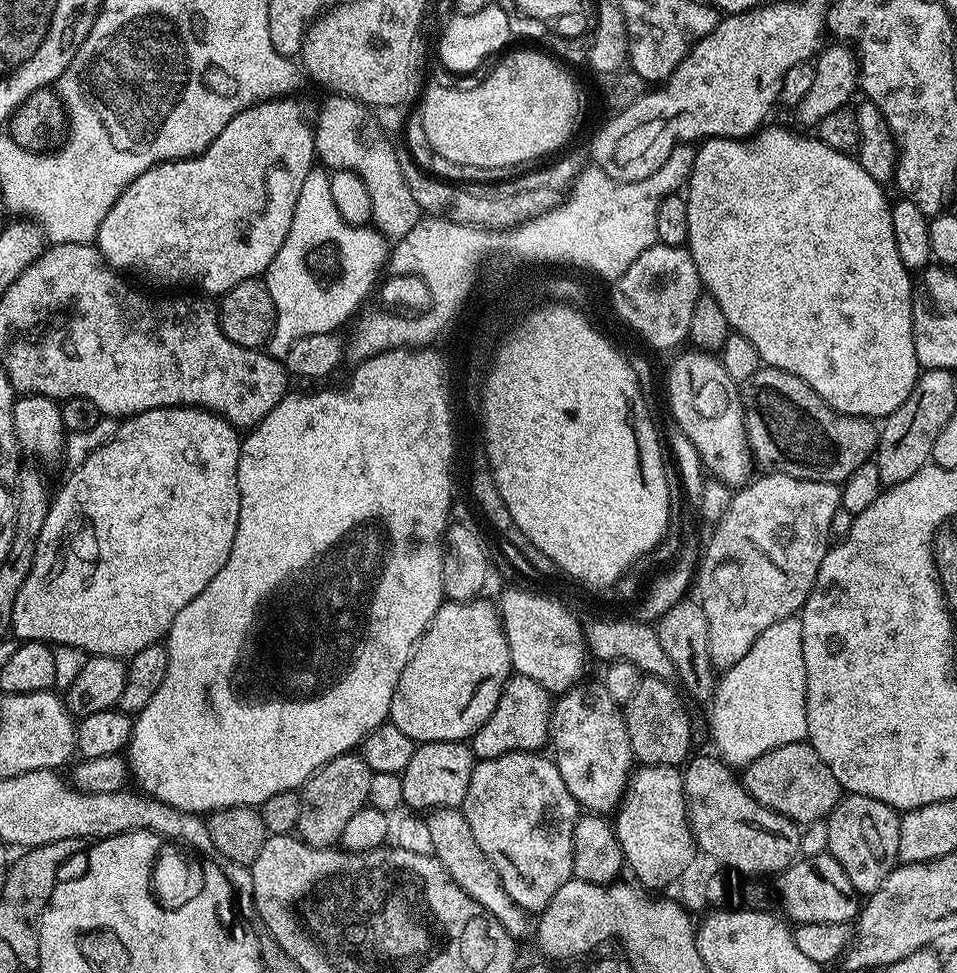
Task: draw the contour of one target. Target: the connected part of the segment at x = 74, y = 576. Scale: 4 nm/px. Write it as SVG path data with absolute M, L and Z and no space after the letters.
M155 408L146 410L137 416L129 416L117 427L112 440L107 440L100 449L90 454L82 466L71 473L72 477L60 488L60 493L51 497L46 514L46 522L42 522L42 534L36 536L36 553L30 574L18 590L18 598L14 598L12 611L13 637L20 642L39 640L49 645L65 644L78 646L89 656L118 656L131 658L146 646L159 644L167 637L174 618L178 613L190 606L206 586L210 586L214 574L226 566L230 558L230 550L234 546L234 534L238 530L238 514L240 513L240 491L238 490L238 462L242 436L223 416L207 412L204 408Z

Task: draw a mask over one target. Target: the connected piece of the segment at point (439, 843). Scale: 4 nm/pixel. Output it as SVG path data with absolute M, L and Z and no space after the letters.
M437 808L427 813L426 822L430 826L432 851L441 866L450 874L450 878L454 878L454 882L458 882L458 886L462 886L462 890L466 890L466 894L474 898L474 902L478 902L490 915L498 918L498 922L502 922L502 926L511 936L523 937L529 917L501 886L500 875L490 858L486 858L486 854L478 846L474 830L470 830L470 822L466 822L463 811L455 808Z

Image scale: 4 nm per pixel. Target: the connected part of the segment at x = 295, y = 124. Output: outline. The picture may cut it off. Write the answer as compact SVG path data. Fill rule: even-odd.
M270 98L263 104L256 104L252 108L242 110L229 122L226 130L222 130L222 134L218 134L218 138L214 138L211 146L200 155L187 160L166 160L146 169L121 194L118 202L114 202L110 214L106 214L106 218L102 218L102 226L98 230L94 243L100 249L100 253L104 255L105 260L117 270L129 268L132 272L145 272L146 275L153 276L154 279L161 280L164 284L196 283L201 288L201 290L199 289L201 293L216 292L215 294L223 294L229 292L234 286L238 286L238 282L263 277L264 273L268 271L274 254L278 254L282 242L286 242L286 234L290 230L290 222L294 218L294 206L298 202L302 182L306 182L308 173L313 171L314 168L316 150L313 129L309 125L308 128L304 125L299 110L291 104L292 102L288 98Z

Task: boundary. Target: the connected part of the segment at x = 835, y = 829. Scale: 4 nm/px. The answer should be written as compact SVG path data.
M848 794L828 815L826 827L827 851L840 863L842 870L846 870L846 878L850 878L857 893L871 894L878 891L898 864L900 816L897 809L874 798Z

